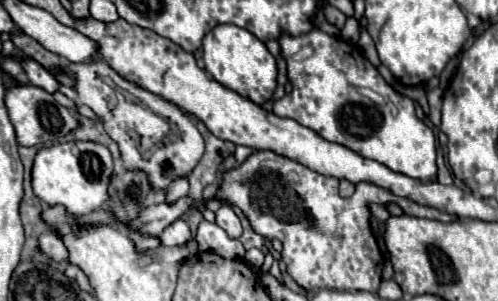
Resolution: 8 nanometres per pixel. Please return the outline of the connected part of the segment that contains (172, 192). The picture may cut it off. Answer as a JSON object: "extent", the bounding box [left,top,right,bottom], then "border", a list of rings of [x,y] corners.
{"extent":[166,180,188,202],"border":[[[174,180],[166,192],[166,202],[176,202],[180,196],[188,194],[188,180]]]}

